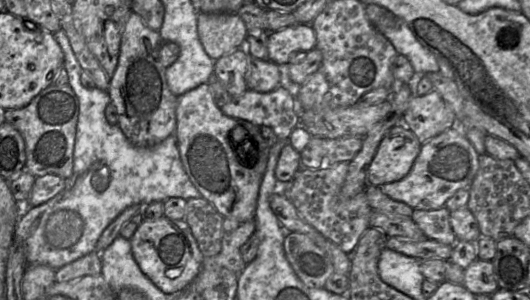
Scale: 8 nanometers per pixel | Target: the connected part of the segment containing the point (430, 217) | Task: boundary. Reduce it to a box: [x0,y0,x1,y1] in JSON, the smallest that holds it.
[411,207,457,246]

